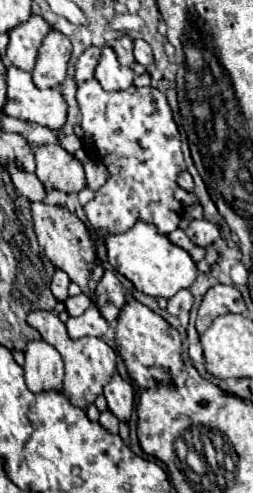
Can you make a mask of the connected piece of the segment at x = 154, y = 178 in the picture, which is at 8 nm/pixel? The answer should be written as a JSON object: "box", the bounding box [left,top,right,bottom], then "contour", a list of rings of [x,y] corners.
{"box":[76,79,186,239],"contour":[[[92,79],[78,83],[76,101],[82,111],[84,141],[98,151],[94,155],[108,169],[106,183],[96,191],[94,199],[84,205],[92,229],[102,239],[108,233],[126,233],[136,221],[156,225],[160,235],[178,229],[184,209],[174,193],[178,189],[176,177],[186,171],[186,163],[166,95],[154,87],[134,85],[124,91],[108,93]]]}

